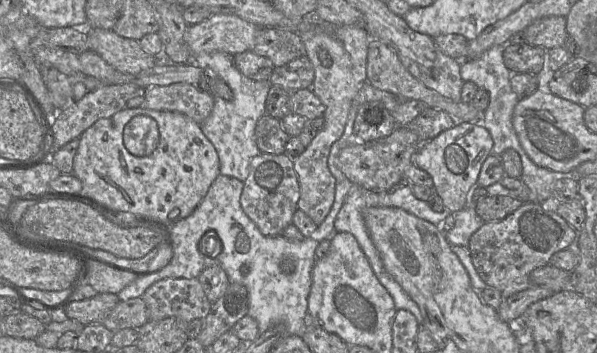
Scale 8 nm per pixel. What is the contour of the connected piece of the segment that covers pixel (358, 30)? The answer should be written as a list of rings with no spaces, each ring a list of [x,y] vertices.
[[[352,25],[335,26],[333,32],[322,27],[303,28],[299,34],[304,43],[304,54],[314,68],[312,90],[325,106],[325,122],[304,152],[294,160],[300,186],[298,208],[319,226],[331,210],[335,198],[336,180],[328,168],[328,156],[331,146],[344,132],[353,99],[367,82],[367,52],[371,37],[365,27]]]

